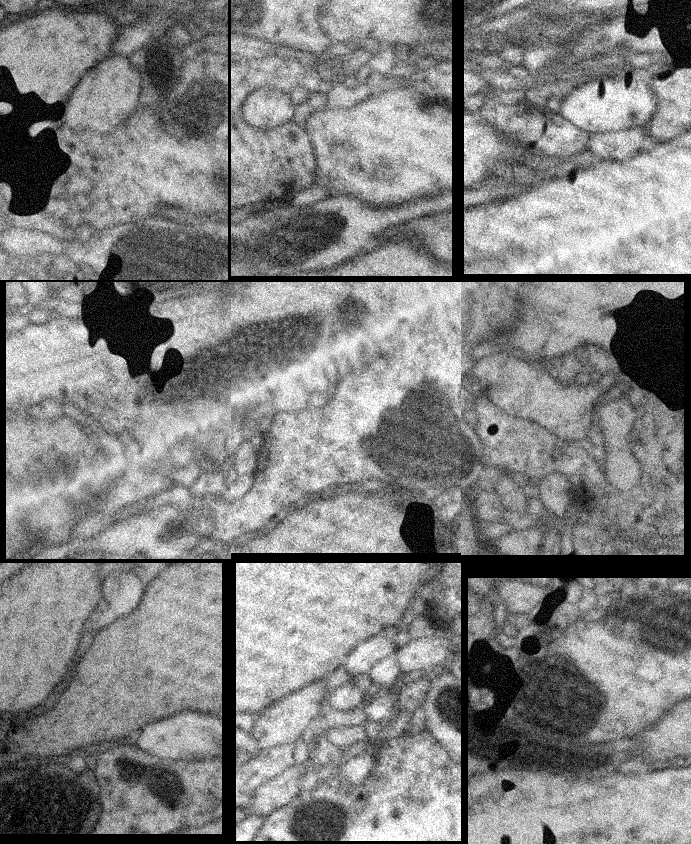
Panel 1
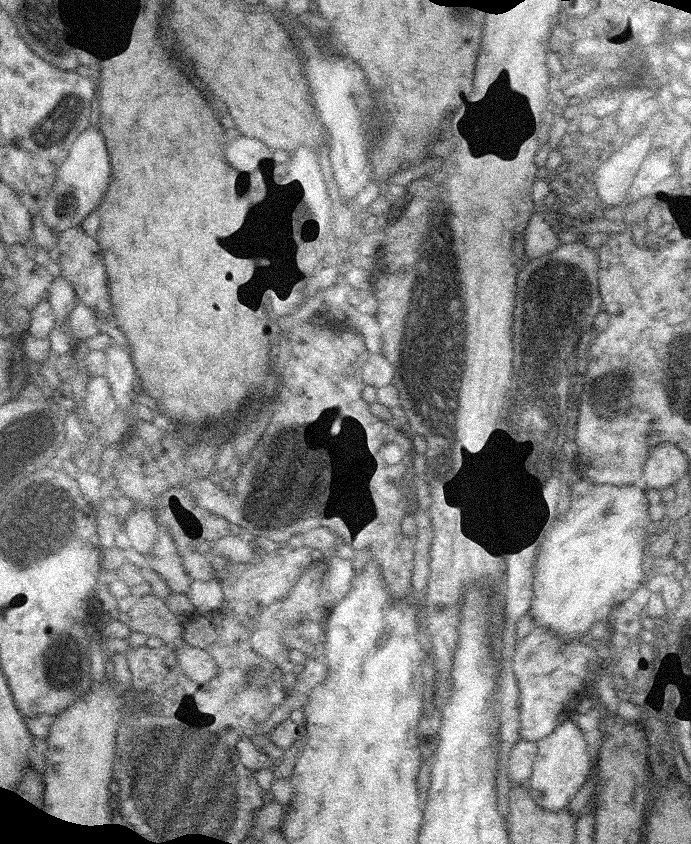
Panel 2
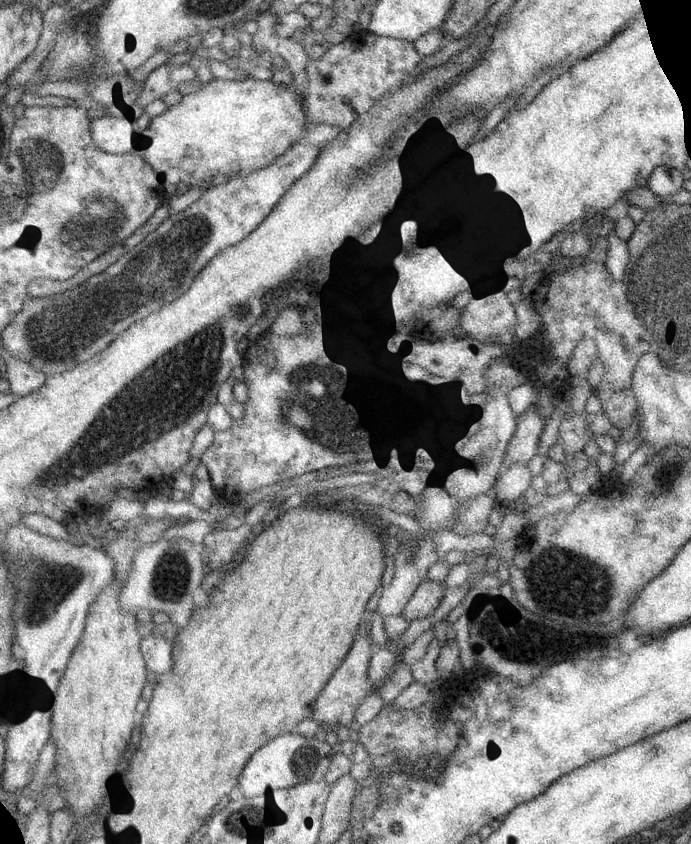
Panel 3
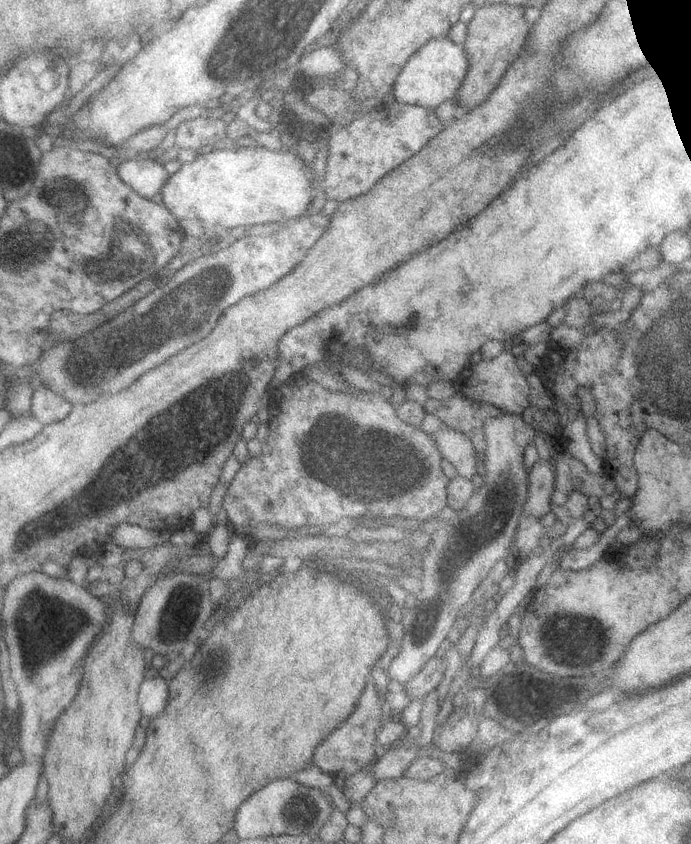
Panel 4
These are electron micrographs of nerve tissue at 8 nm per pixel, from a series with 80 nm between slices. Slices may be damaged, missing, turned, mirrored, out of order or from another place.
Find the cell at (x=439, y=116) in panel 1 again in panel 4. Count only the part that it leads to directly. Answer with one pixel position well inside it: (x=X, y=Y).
(x=222, y=190)

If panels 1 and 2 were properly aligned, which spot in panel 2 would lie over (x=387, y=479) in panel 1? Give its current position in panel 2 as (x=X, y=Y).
(x=268, y=433)

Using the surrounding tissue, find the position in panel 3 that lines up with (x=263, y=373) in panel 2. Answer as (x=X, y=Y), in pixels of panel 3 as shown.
(x=301, y=502)

